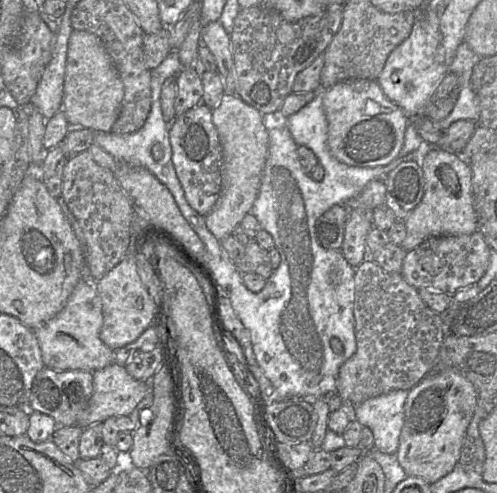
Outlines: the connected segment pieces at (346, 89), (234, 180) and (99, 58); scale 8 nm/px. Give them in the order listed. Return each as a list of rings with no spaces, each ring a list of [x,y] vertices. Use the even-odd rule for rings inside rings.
[[[354,79],[322,90],[322,104],[328,122],[331,155],[350,166],[385,166],[398,157],[408,126],[408,117],[383,93],[375,80]]]
[[[238,95],[222,96],[212,111],[212,122],[222,147],[222,182],[219,198],[212,211],[205,216],[205,222],[207,229],[220,241],[240,225],[257,198],[268,156],[269,135],[263,114],[246,104]]]
[[[73,30],[68,40],[62,110],[70,125],[110,132],[121,111],[123,83],[101,41],[86,31]]]

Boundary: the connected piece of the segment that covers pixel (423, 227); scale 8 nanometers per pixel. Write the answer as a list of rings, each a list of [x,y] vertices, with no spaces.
[[[432,147],[421,167],[425,178],[422,200],[404,220],[398,220],[403,221],[406,228],[406,237],[399,246],[407,252],[430,237],[469,235],[478,230],[469,162],[456,153]]]

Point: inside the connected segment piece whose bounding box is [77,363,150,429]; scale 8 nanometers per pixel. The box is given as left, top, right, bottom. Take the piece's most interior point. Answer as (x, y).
(115, 393)

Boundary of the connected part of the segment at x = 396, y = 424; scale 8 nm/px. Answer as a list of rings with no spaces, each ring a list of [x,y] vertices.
[[[392,390],[355,406],[357,421],[372,431],[374,447],[385,454],[398,450],[408,394],[407,390]]]

